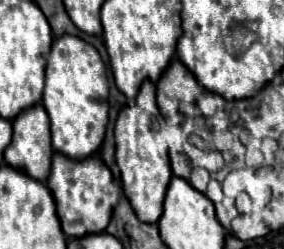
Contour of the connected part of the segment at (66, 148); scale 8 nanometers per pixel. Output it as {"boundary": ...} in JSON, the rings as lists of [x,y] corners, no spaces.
{"boundary":[[[77,36],[57,38],[49,54],[43,92],[43,106],[51,120],[51,142],[57,152],[71,160],[83,160],[99,150],[107,126],[107,96],[107,74],[99,52]]]}

